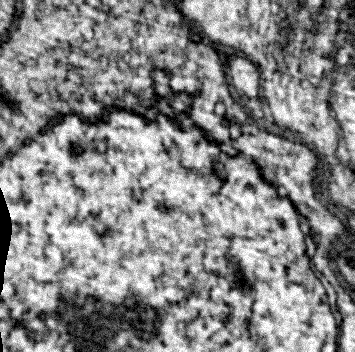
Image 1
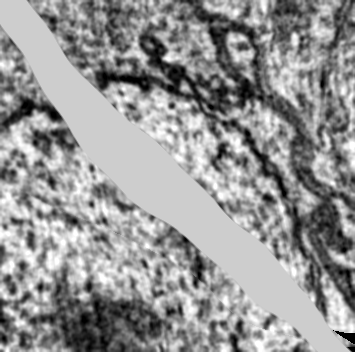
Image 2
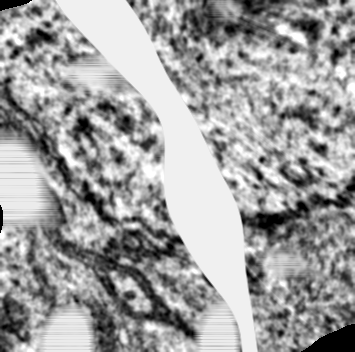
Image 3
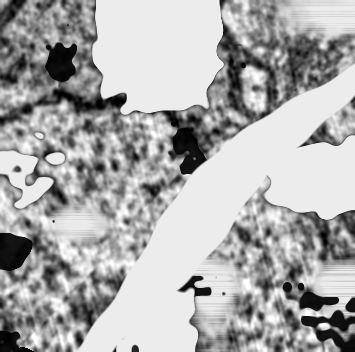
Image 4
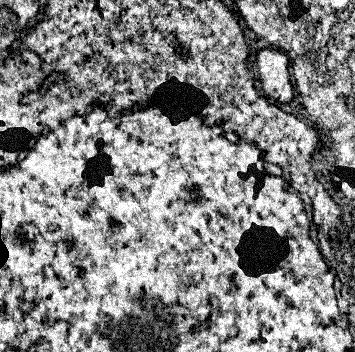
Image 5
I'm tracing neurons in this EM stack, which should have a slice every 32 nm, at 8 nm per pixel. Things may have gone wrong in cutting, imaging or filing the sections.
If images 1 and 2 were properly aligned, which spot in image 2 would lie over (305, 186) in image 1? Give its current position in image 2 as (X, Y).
(292, 165)

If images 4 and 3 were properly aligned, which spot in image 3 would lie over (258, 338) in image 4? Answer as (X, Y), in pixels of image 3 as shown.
(91, 55)

